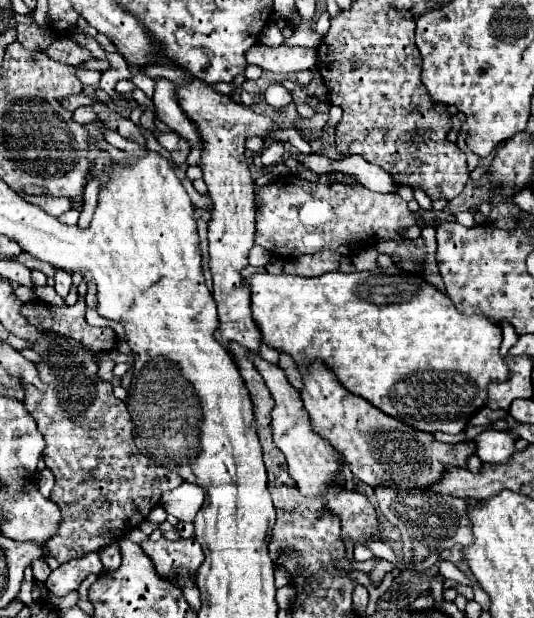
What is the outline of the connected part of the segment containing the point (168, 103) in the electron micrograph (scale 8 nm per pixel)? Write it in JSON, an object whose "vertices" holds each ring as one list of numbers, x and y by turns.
{"vertices":[[158,78,152,102,156,106,158,120,162,120,176,134,180,134,190,146,200,146,202,144,200,136,198,136,198,128,186,118,186,114,180,110,178,102,176,102,176,84,174,82]]}

